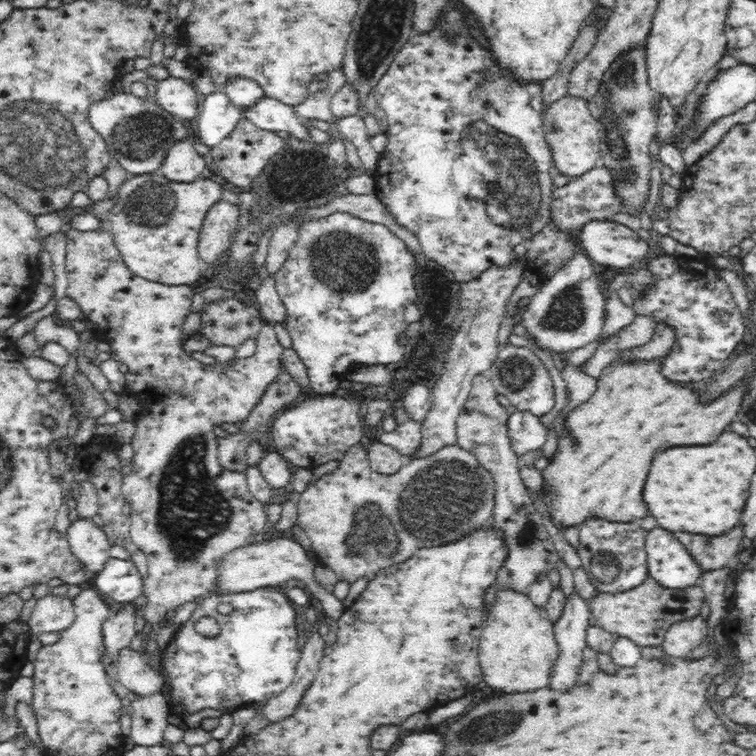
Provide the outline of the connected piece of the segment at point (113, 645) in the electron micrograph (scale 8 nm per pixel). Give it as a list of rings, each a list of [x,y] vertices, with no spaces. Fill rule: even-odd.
[[[124,604],[116,615],[108,617],[102,626],[102,642],[105,653],[113,654],[116,664],[119,650],[130,646],[130,641],[136,636],[136,614],[132,604]]]

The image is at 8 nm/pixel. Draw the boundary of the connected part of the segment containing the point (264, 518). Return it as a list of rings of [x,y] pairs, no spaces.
[[[71,228],[66,232],[66,256],[65,256],[65,271],[67,276],[67,289],[65,296],[75,301],[81,311],[83,318],[96,324],[94,332],[96,337],[103,343],[107,343],[111,348],[111,358],[119,363],[126,364],[128,370],[124,373],[125,381],[128,386],[128,394],[138,399],[140,410],[135,420],[135,433],[131,438],[131,445],[134,450],[132,458],[128,461],[132,464],[132,470],[123,477],[122,494],[131,506],[131,530],[128,538],[134,543],[140,551],[147,555],[148,560],[148,576],[143,584],[143,594],[146,596],[147,605],[142,607],[142,616],[148,622],[158,626],[161,620],[166,620],[166,615],[169,612],[180,608],[180,606],[188,604],[188,602],[199,603],[212,594],[216,594],[215,584],[218,581],[218,562],[222,562],[222,558],[226,558],[226,554],[234,552],[242,546],[250,546],[255,544],[256,535],[264,532],[266,524],[269,523],[268,515],[265,513],[267,504],[260,502],[249,491],[247,487],[245,471],[229,471],[220,466],[218,461],[218,433],[220,424],[234,424],[244,422],[249,414],[253,412],[254,406],[261,401],[266,388],[274,382],[281,370],[281,354],[284,348],[279,344],[274,326],[271,324],[264,325],[259,330],[259,338],[256,341],[256,349],[252,356],[247,358],[235,358],[233,361],[218,362],[215,364],[204,364],[197,359],[192,358],[191,352],[184,349],[183,343],[186,340],[184,336],[184,320],[190,314],[190,305],[192,304],[192,296],[194,289],[190,285],[168,286],[160,282],[152,282],[145,278],[136,276],[124,263],[119,250],[114,242],[113,234],[110,230],[93,230],[80,231]]]

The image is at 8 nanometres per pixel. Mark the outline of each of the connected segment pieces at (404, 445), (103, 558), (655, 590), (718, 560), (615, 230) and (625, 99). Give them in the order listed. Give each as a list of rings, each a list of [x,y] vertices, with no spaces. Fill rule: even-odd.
[[[410,418],[408,421],[399,424],[391,432],[379,434],[378,441],[395,448],[404,456],[412,457],[420,448],[421,423]]]
[[[76,518],[65,534],[72,553],[84,565],[86,572],[93,576],[102,572],[110,560],[109,538],[92,519]]]
[[[649,577],[644,580],[642,584],[631,588],[630,590],[624,590],[617,594],[598,593],[595,598],[590,600],[590,611],[592,617],[596,618],[596,624],[607,630],[609,633],[615,634],[618,637],[624,636],[629,638],[638,646],[660,646],[664,642],[666,631],[676,624],[676,622],[682,622],[682,620],[690,620],[694,616],[700,614],[702,604],[705,601],[705,595],[702,591],[700,584],[689,586],[685,589],[670,589],[662,586],[660,583],[655,582],[654,579]]]
[[[735,526],[733,530],[718,536],[690,534],[680,532],[676,539],[692,554],[692,559],[700,565],[702,571],[719,570],[732,565],[744,536],[744,529]]]
[[[613,220],[586,222],[574,236],[580,249],[597,265],[611,266],[618,272],[628,271],[636,262],[642,262],[648,256],[648,243],[638,235],[637,231]]]
[[[645,43],[636,49],[623,53],[604,73],[600,91],[593,97],[594,119],[601,124],[600,145],[601,165],[613,174],[614,189],[622,199],[623,210],[636,214],[649,198],[650,153],[648,145],[657,134],[659,104],[661,96],[650,89],[648,65],[646,65]],[[631,168],[637,176],[636,181],[626,181],[622,174]]]

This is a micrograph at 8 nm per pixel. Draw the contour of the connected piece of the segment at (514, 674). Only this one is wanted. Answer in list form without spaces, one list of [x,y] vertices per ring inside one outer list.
[[[511,588],[498,590],[491,610],[486,614],[485,628],[482,629],[478,646],[479,666],[482,668],[486,684],[505,693],[524,693],[549,686],[550,672],[554,670],[554,663],[559,653],[553,626],[554,623],[550,622],[546,610],[536,607],[530,601],[528,594]]]

